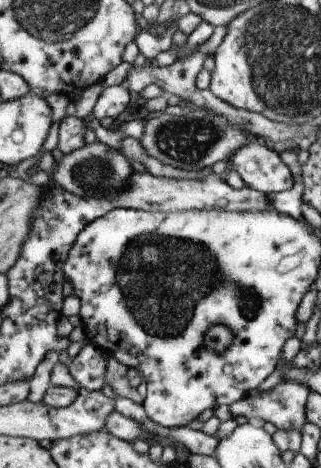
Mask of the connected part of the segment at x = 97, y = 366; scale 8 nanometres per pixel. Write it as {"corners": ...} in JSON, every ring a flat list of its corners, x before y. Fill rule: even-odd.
{"corners":[[90,341,81,347,67,366,72,378,88,391,100,391,104,384,104,351]]}

